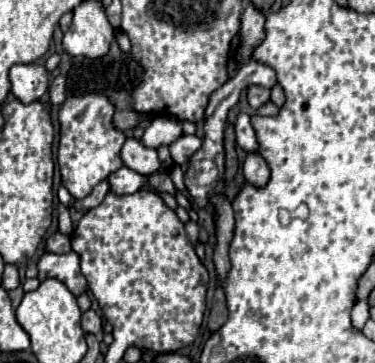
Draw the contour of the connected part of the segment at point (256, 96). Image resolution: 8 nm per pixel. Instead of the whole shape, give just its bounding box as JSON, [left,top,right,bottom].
[248,85,270,109]

